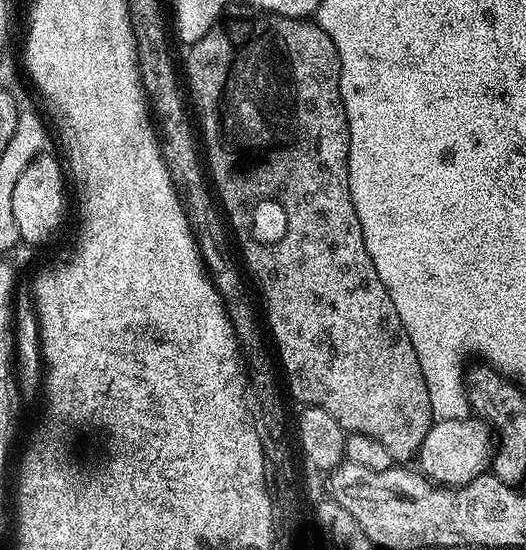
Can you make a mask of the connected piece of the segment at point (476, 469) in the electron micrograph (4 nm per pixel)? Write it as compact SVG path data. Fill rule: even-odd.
M472 416L455 418L445 422L433 421L432 427L426 432L418 451L419 473L429 483L439 484L444 488L459 488L470 484L470 480L485 473L490 462L487 433L489 434L489 431Z

